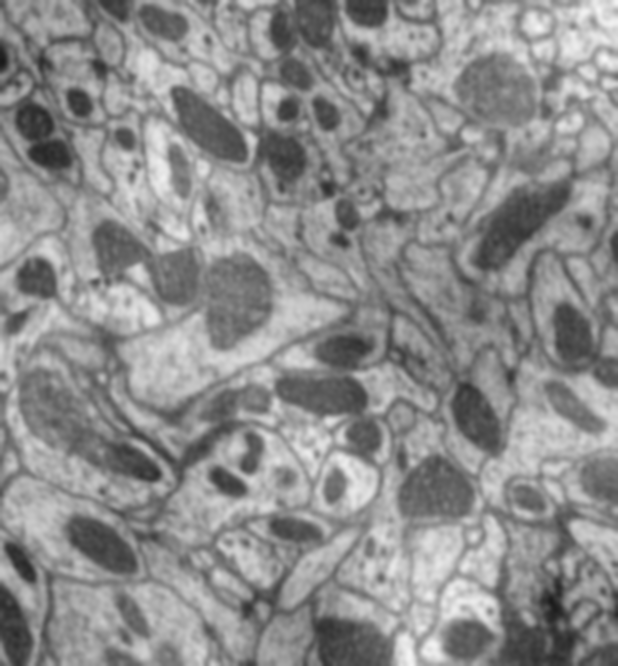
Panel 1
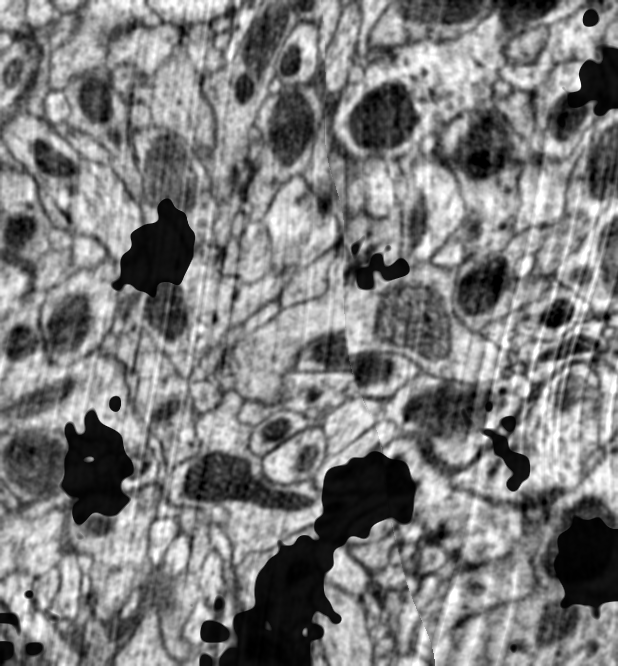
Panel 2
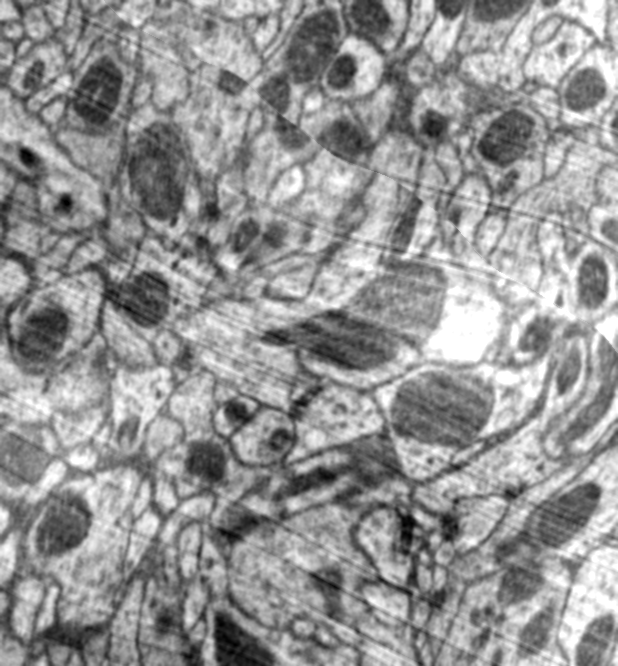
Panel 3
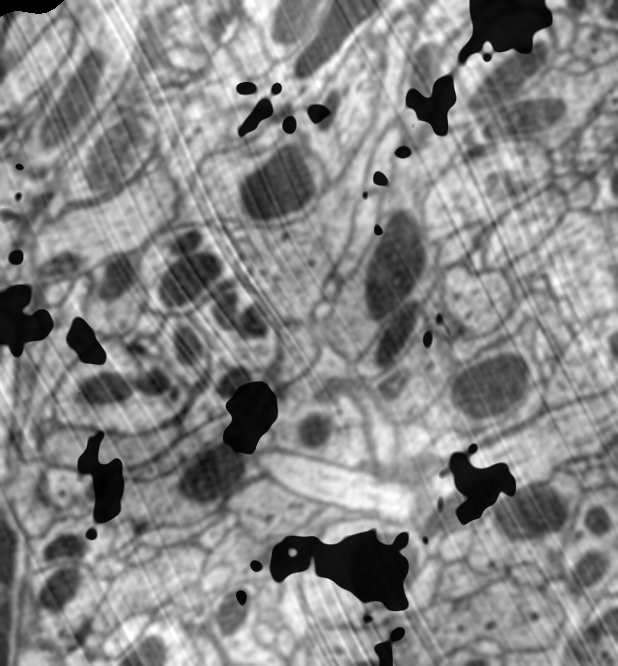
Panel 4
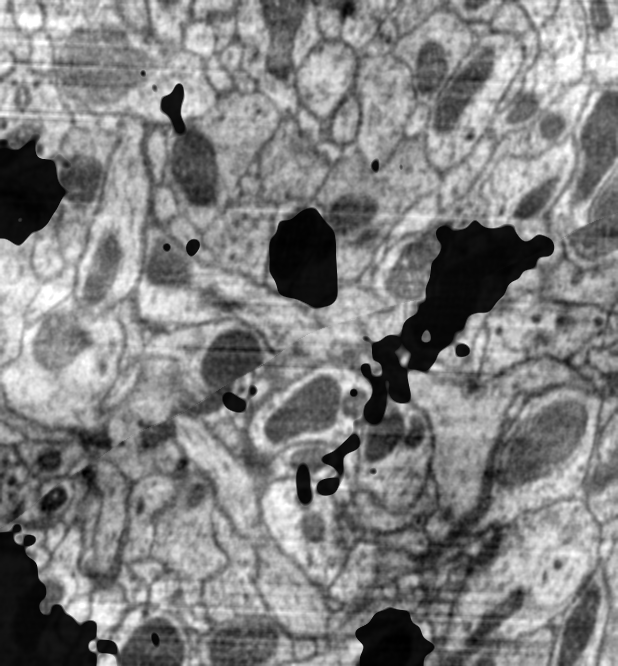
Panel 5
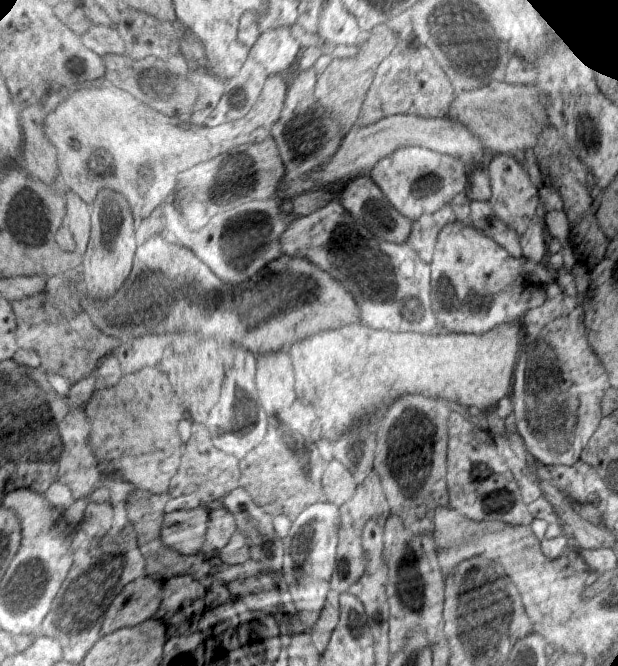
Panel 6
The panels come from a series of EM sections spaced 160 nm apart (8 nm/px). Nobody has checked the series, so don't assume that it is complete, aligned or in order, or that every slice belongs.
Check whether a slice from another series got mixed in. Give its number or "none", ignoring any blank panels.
none

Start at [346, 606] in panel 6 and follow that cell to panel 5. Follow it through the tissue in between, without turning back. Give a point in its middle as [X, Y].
[562, 40]

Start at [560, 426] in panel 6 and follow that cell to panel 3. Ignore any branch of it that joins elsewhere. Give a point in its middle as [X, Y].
[517, 463]

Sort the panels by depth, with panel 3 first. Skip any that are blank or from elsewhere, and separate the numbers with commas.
3, 2, 1, 6, 5, 4

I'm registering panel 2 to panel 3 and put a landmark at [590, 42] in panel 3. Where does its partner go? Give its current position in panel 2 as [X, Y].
[585, 51]

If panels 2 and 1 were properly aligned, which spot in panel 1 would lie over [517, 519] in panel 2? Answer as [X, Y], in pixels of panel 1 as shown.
[134, 514]

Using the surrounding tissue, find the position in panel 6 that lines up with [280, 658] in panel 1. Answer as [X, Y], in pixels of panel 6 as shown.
[548, 110]

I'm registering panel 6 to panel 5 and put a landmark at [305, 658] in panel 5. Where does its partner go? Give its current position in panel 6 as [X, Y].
[517, 79]

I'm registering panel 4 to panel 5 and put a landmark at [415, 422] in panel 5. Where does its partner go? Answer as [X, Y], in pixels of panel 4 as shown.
[174, 248]

